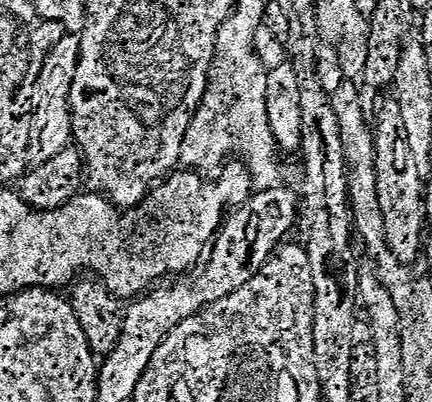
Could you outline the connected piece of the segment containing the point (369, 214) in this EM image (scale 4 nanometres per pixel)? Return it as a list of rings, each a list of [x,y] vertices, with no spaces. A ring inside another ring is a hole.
[[[348,81],[337,89],[337,93],[330,96],[330,102],[339,115],[341,125],[341,137],[343,138],[343,151],[347,154],[347,165],[349,168],[349,202],[352,209],[353,227],[356,236],[363,239],[366,247],[377,257],[384,257],[388,254],[387,242],[385,241],[385,223],[381,215],[380,199],[377,197],[377,173],[375,159],[375,136],[369,116],[363,112],[363,96],[360,88],[354,82]]]

